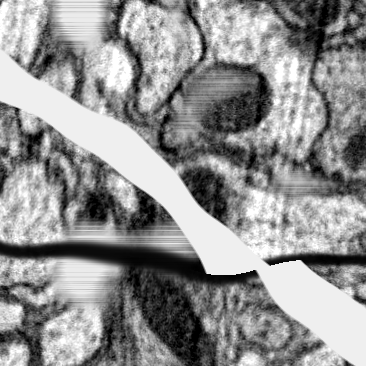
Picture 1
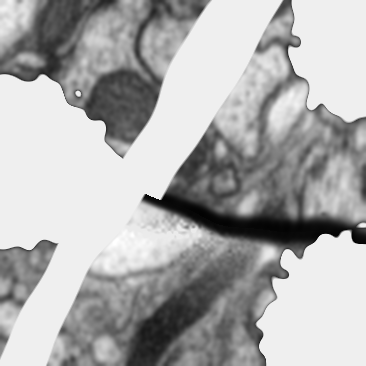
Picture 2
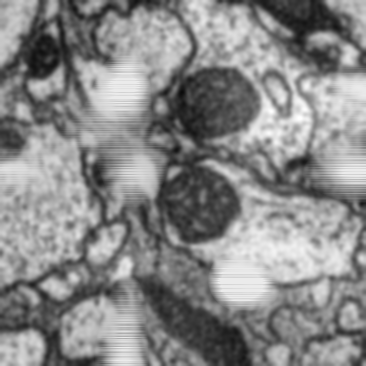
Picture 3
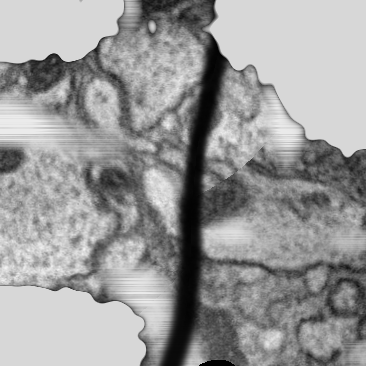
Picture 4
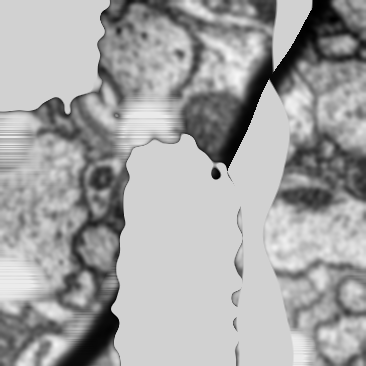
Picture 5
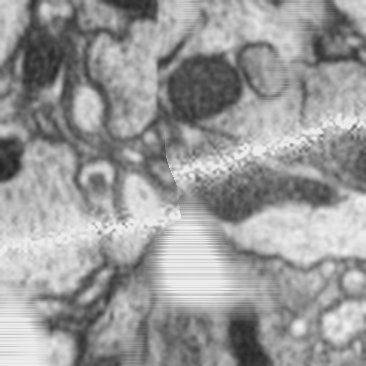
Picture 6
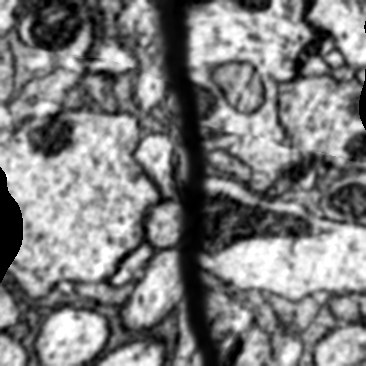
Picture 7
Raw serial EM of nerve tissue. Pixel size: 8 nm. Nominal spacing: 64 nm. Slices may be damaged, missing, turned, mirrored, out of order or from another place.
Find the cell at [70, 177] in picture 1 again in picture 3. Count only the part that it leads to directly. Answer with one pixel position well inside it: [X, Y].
[70, 127]

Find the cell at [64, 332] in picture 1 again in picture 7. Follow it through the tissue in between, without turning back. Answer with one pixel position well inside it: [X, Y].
[157, 294]

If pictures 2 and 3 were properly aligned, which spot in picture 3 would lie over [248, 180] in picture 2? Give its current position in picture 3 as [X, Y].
[136, 136]

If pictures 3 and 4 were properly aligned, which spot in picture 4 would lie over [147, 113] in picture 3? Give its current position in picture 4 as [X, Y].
[154, 129]

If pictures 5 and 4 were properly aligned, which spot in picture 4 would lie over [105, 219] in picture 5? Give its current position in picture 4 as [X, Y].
[138, 222]

